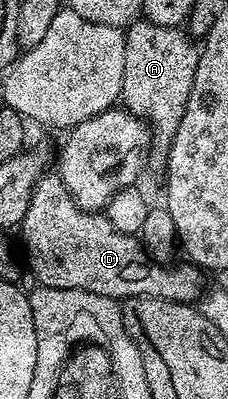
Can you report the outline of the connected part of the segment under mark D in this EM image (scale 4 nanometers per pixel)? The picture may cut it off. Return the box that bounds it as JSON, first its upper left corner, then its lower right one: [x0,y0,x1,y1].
[19,172,203,304]

